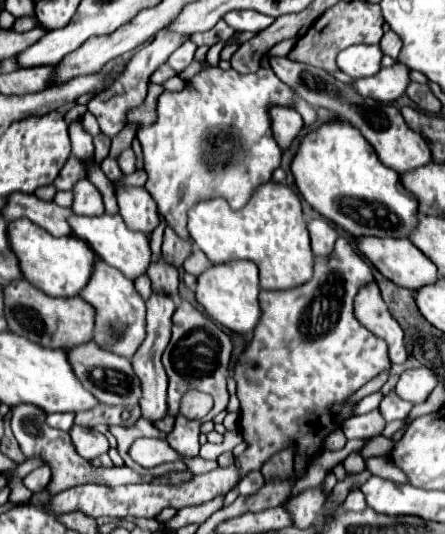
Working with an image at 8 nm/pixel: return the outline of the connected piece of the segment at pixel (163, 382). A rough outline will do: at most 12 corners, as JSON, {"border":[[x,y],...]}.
{"border":[[152,294],[146,340],[132,356],[140,378],[142,416],[166,416],[162,352],[170,342],[176,304]]}

